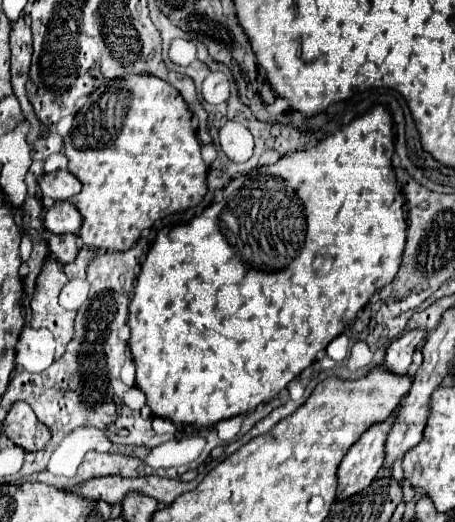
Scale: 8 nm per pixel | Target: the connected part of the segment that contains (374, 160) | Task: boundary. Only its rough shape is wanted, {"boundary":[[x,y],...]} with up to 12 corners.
{"boundary":[[392,117],[166,227],[128,309],[152,417],[274,399],[394,279]]}

